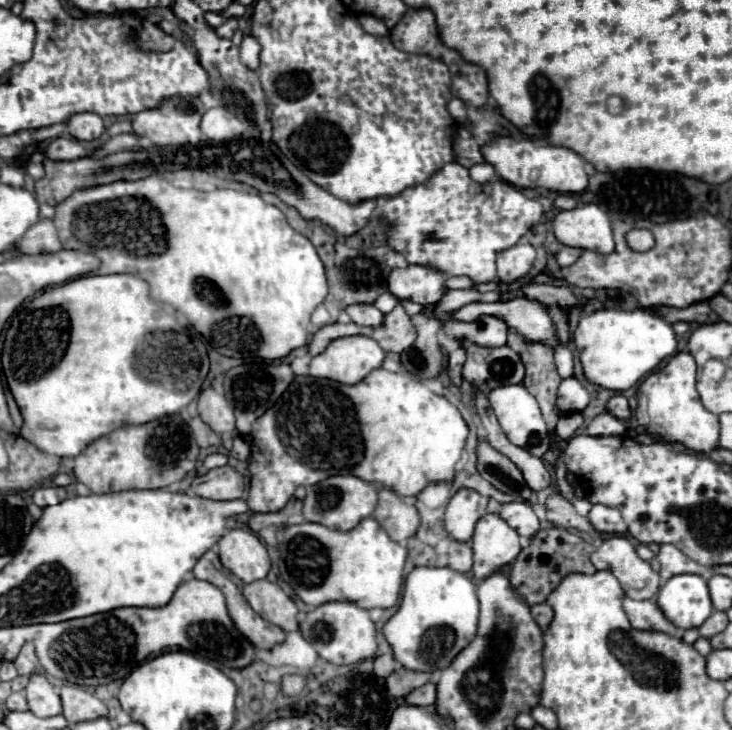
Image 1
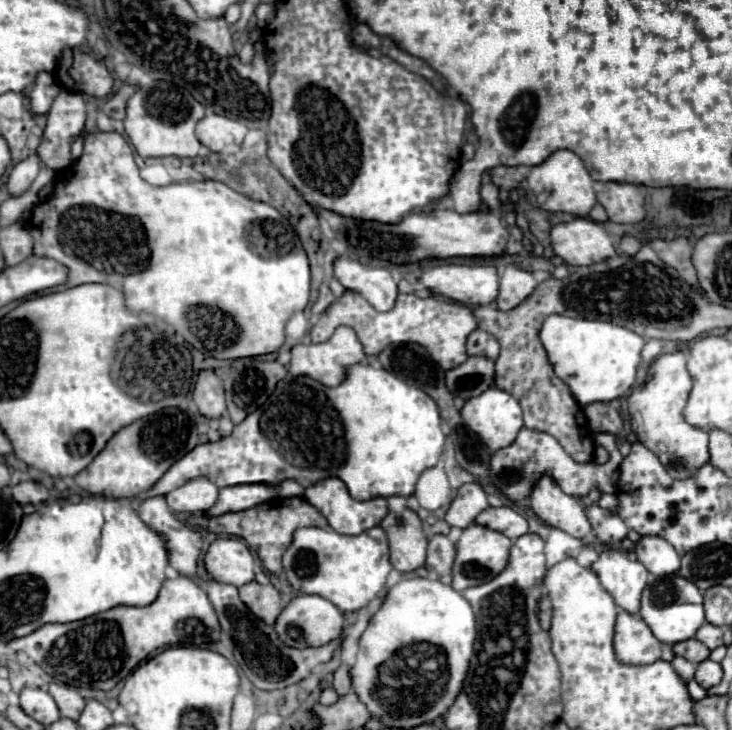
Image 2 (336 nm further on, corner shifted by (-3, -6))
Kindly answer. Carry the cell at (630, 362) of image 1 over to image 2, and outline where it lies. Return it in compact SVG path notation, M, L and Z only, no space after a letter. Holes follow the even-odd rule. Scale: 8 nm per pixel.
M550 315L540 329L540 341L554 373L570 387L580 407L626 395L636 379L640 351L644 347L644 339L626 327L608 321L572 319L566 315Z

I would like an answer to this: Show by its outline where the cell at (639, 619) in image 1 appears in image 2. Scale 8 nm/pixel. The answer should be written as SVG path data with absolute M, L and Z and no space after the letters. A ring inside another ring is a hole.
M626 611L618 613L614 633L614 653L620 663L646 665L660 659L660 641L652 635L648 625Z

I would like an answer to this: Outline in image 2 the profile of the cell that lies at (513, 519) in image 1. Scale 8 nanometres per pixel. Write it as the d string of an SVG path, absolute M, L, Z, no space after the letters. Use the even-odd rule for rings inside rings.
M488 507L486 511L482 511L478 515L476 523L482 525L482 527L488 527L492 531L500 531L510 539L518 539L520 535L528 533L526 519L520 513L516 513L514 509L510 509L510 507L498 507L498 509Z

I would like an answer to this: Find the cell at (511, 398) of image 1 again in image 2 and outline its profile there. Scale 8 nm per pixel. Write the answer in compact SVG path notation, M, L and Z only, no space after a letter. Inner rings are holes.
M490 387L490 391L484 391L482 395L474 397L474 399L468 399L460 411L464 423L484 441L484 445L490 449L490 451L496 451L496 449L502 449L502 447L508 447L518 431L522 429L524 421L522 421L522 407L520 403L506 391L498 389L498 387Z

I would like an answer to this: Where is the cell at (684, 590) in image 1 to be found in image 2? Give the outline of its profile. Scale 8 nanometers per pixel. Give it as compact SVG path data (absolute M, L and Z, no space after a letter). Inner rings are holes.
M666 575L666 577L660 577L654 583L650 583L642 591L640 615L642 615L644 623L650 627L650 631L654 631L654 637L660 643L668 643L668 645L692 639L696 635L696 631L706 623L700 589L692 581L688 581L680 575Z

